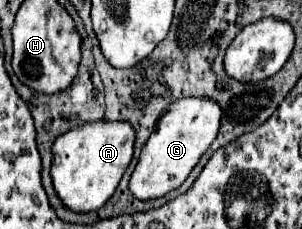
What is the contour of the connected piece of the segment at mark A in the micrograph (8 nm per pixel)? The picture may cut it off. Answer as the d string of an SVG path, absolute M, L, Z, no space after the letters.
M97 121L73 127L53 143L51 177L59 199L67 209L89 213L101 209L115 193L133 159L135 133L127 121Z

